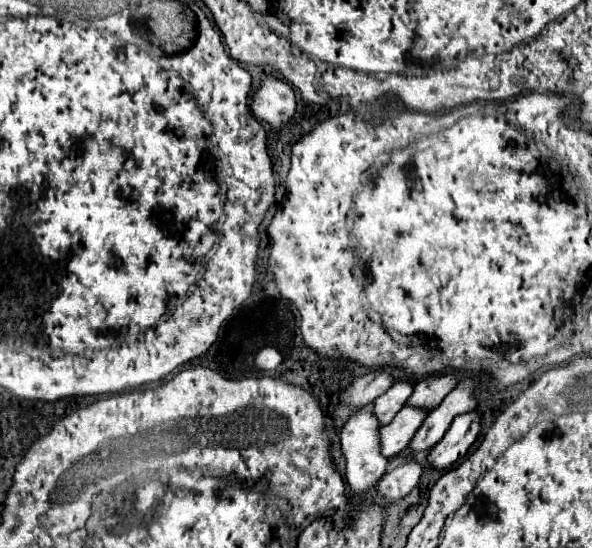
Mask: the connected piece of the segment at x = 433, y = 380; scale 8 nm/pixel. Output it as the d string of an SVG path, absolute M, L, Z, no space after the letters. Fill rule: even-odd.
M440 374L440 376L422 378L414 384L414 392L406 400L406 406L434 410L456 384L458 384L456 374Z

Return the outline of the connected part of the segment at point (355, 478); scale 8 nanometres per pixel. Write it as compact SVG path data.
M366 406L358 410L342 428L342 453L346 459L346 480L352 490L352 494L364 494L386 474L388 460L380 454L380 440L378 440L380 426L376 424L376 418L372 414L372 406Z

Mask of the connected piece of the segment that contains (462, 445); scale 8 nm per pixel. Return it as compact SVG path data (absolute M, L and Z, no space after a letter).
M468 412L462 416L456 416L444 438L428 450L426 462L434 470L448 470L454 462L466 456L468 448L474 444L476 436L480 432L480 414Z

